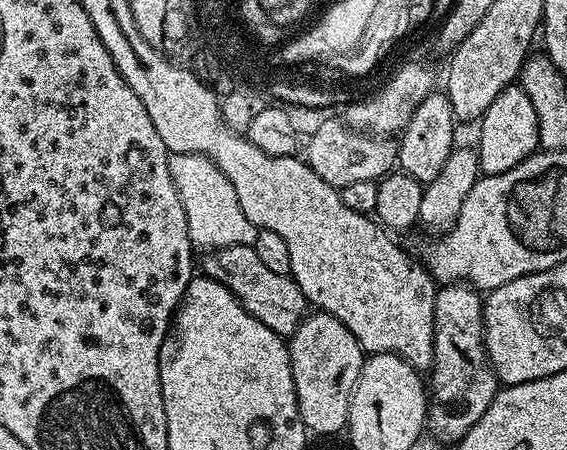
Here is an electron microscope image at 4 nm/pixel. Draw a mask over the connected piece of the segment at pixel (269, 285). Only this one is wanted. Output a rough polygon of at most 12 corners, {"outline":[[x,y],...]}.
{"outline":[[252,244],[210,251],[204,275],[283,338],[307,315],[292,276]]}

